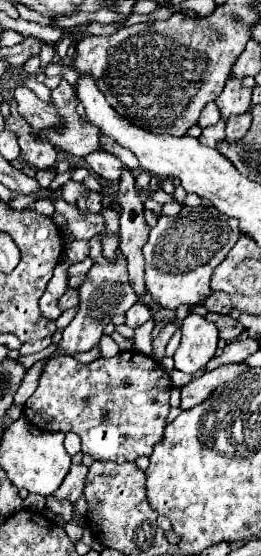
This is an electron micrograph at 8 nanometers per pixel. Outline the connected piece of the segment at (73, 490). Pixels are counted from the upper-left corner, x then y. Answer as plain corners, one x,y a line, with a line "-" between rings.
73,464
69,476
63,480
61,488
57,488
55,498
57,498
57,500
67,500
67,502
75,504
75,502
83,496
85,478
87,478
87,466
83,466
83,464
75,466
75,464

